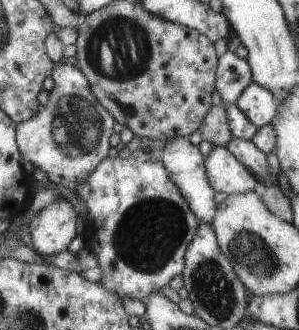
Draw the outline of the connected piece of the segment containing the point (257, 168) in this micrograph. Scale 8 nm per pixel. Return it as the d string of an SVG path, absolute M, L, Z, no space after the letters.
M233 136L226 144L226 147L235 157L242 160L245 165L252 169L253 174L260 179L260 184L278 186L277 180L276 182L271 182L269 163L267 163L268 155L260 151L252 140L243 140Z

